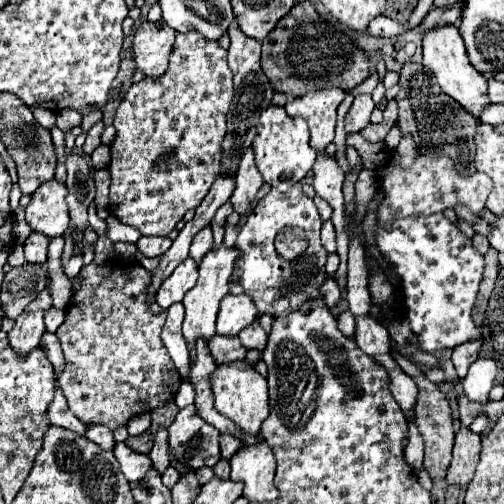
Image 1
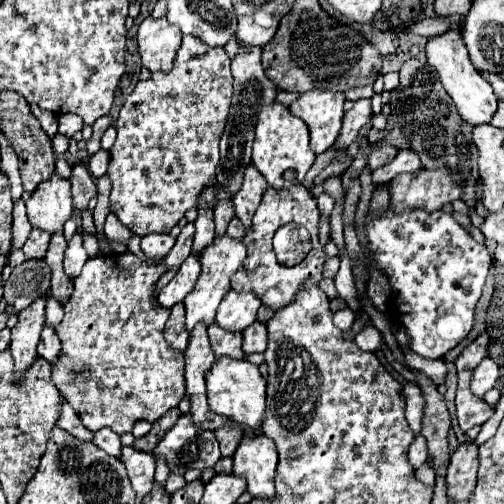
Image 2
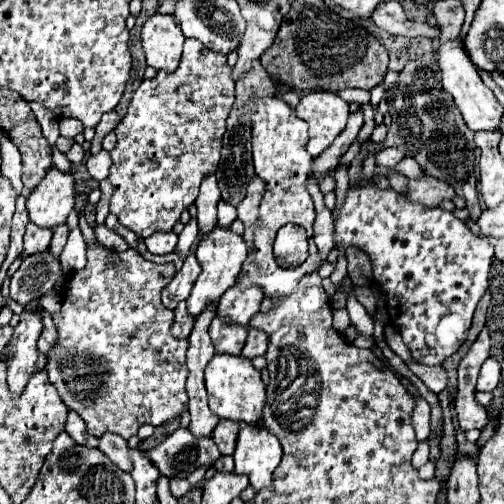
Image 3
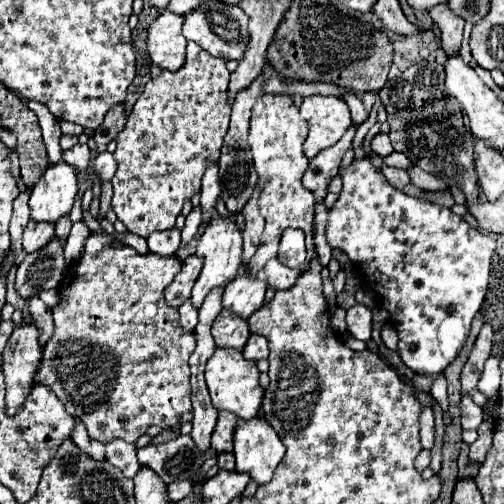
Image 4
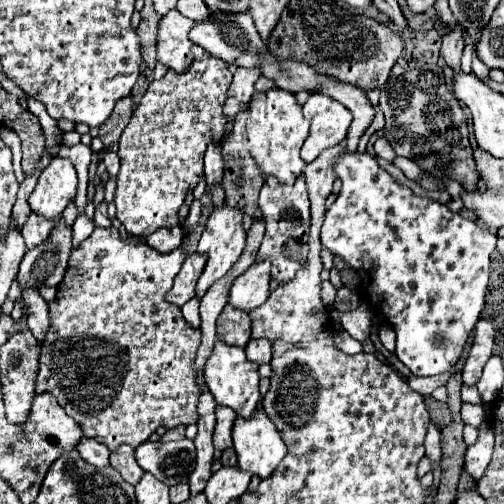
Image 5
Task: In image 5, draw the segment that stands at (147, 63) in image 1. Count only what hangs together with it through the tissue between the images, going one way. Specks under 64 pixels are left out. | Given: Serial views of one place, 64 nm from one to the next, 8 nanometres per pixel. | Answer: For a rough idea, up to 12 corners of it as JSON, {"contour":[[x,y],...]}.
{"contour":[[170,10],[158,26],[158,62],[186,72],[194,20]]}

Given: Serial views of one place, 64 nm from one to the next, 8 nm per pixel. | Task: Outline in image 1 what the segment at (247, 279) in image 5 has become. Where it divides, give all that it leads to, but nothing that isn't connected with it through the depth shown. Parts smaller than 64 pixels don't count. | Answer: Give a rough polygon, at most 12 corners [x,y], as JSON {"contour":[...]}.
{"contour":[[248,294],[220,302],[216,332],[236,336],[258,316]]}

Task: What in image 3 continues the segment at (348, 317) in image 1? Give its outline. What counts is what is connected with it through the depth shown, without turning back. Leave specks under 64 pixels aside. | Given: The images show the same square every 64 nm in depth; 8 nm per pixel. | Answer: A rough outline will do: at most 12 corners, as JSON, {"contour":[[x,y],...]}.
{"contour":[[334,310],[334,328],[342,334],[348,326],[348,312]]}

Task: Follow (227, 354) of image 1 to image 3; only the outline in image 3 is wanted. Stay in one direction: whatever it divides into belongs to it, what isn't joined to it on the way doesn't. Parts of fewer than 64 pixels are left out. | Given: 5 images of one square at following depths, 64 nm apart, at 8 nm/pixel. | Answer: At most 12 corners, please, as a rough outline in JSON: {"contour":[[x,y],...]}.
{"contour":[[220,316],[210,324],[216,352],[240,354],[248,328]]}

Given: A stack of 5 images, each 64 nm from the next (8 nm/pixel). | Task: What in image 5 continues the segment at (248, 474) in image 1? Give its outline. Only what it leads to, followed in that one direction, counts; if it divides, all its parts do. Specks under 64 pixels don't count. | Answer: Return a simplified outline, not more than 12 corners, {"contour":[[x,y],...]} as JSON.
{"contour":[[262,410],[238,416],[238,468],[268,478],[286,456]]}

